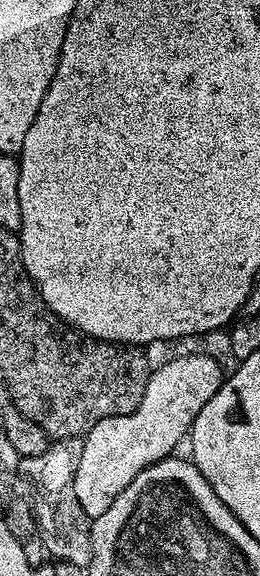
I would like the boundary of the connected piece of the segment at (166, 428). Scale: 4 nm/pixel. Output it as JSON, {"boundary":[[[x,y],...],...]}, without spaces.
{"boundary":[[[194,352],[191,356],[178,356],[167,364],[162,364],[153,369],[148,378],[148,386],[144,390],[144,398],[140,398],[140,406],[132,410],[132,414],[104,418],[92,426],[92,430],[86,433],[82,442],[80,454],[80,466],[76,468],[76,498],[84,514],[91,518],[104,514],[112,502],[122,491],[130,485],[132,478],[140,474],[148,466],[165,460],[175,455],[174,447],[185,441],[190,434],[190,428],[196,422],[196,414],[204,410],[208,398],[220,390],[224,379],[224,371],[218,365],[214,356],[205,356],[202,352]]]}

